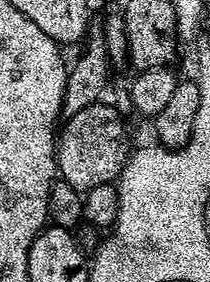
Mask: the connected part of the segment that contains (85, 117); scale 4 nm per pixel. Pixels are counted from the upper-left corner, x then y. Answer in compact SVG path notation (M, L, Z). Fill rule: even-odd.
M99 100L65 119L56 142L56 157L61 181L72 184L72 188L85 192L99 184L114 182L126 166L128 157L126 126L117 108L105 106L105 101Z

